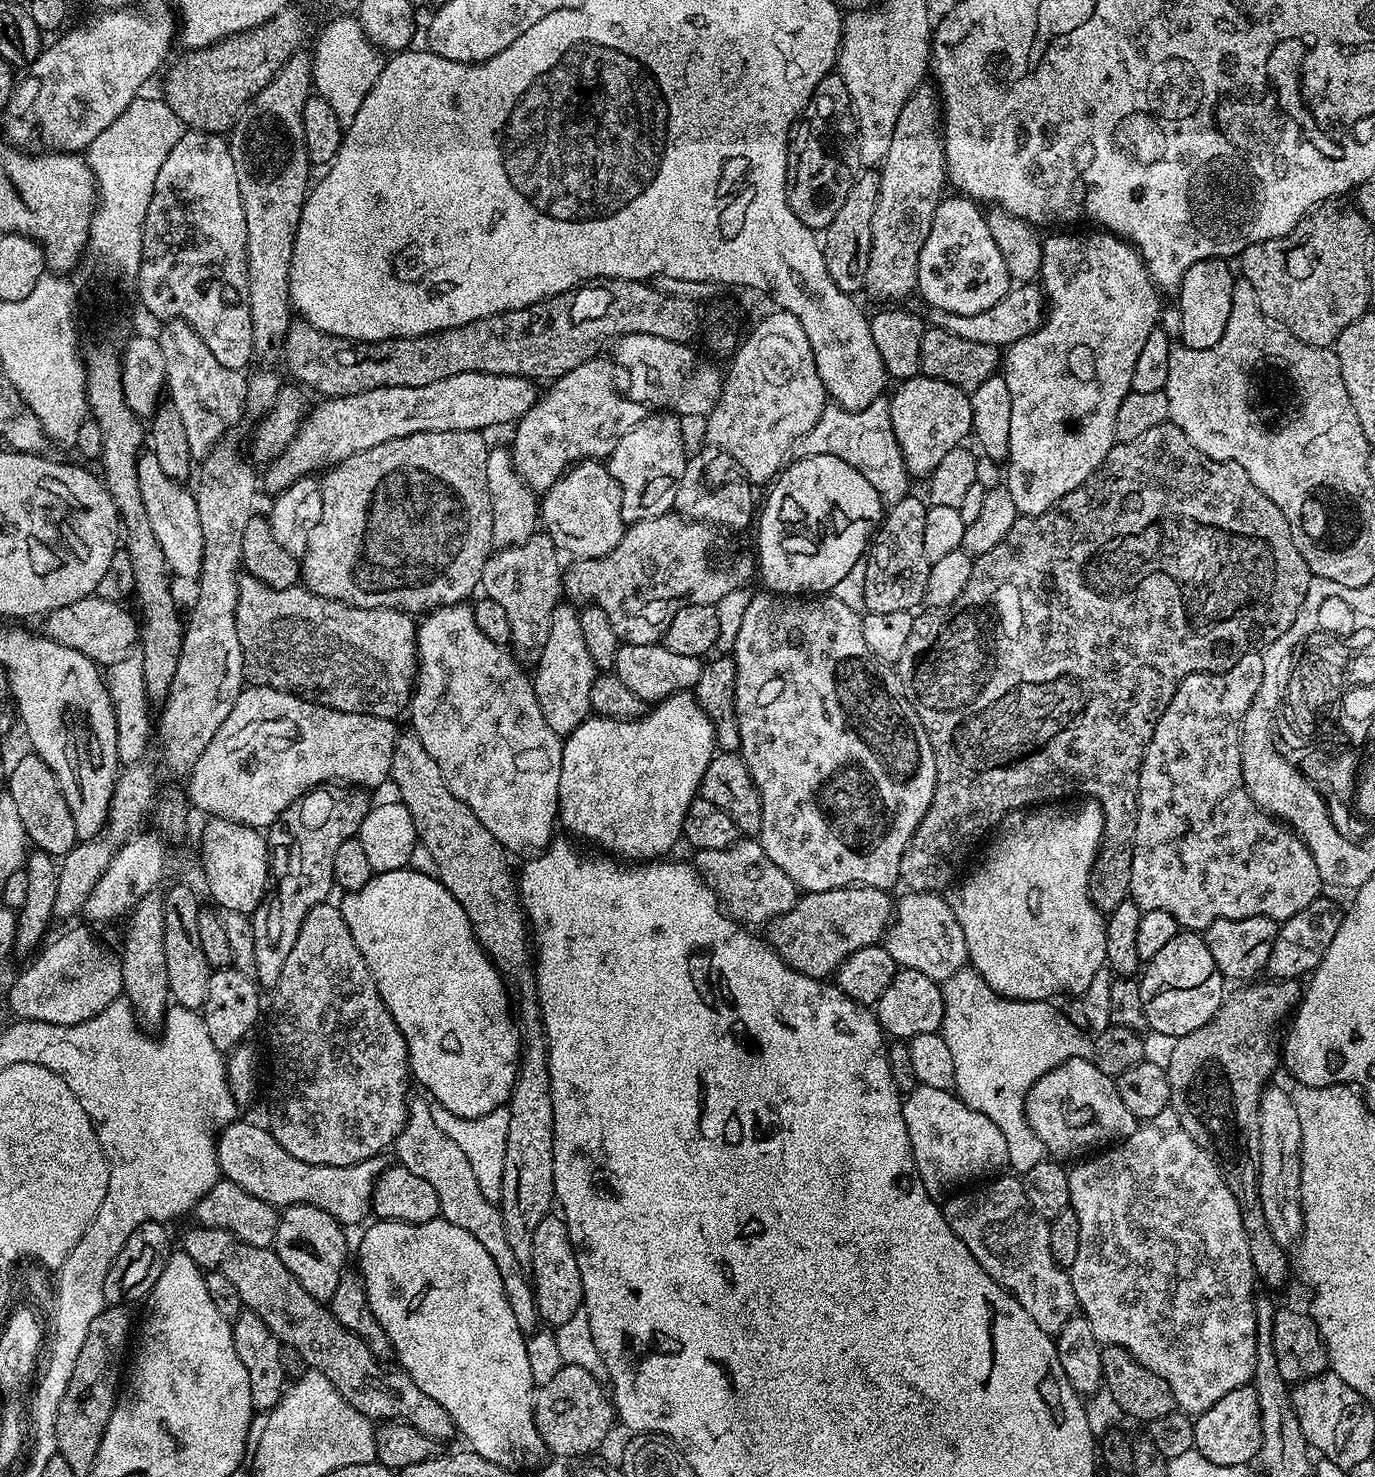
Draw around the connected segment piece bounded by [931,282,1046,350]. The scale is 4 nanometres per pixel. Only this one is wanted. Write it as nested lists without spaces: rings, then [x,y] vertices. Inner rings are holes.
[[[1020,282],[1009,287],[1006,295],[990,310],[982,310],[982,314],[954,314],[953,312],[931,313],[931,323],[937,328],[946,330],[958,338],[966,338],[966,342],[982,342],[1001,350],[1009,344],[1026,338],[1034,330],[1038,330],[1046,315],[1046,297],[1041,285],[1036,282]]]

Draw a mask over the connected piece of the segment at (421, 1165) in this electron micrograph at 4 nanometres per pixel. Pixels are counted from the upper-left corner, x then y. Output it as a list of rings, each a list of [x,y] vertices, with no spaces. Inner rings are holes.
[[[413,1099],[408,1105],[408,1120],[394,1145],[394,1153],[400,1159],[397,1160],[399,1167],[410,1170],[410,1174],[418,1174],[418,1178],[426,1178],[426,1182],[430,1182],[438,1194],[440,1216],[466,1230],[466,1234],[474,1234],[474,1238],[482,1242],[490,1258],[494,1258],[498,1274],[502,1274],[502,1290],[506,1294],[506,1302],[510,1302],[514,1319],[522,1331],[532,1334],[536,1324],[541,1323],[536,1295],[532,1293],[532,1281],[526,1275],[525,1265],[520,1264],[518,1258],[514,1258],[514,1250],[510,1250],[499,1207],[482,1194],[474,1179],[474,1170],[470,1170],[470,1162],[466,1162],[466,1154],[462,1154],[462,1150],[458,1150],[458,1145],[450,1142],[446,1134],[442,1134],[440,1127],[434,1123],[432,1104],[424,1100]]]

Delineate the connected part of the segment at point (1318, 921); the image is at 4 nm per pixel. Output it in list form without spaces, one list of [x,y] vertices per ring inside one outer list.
[[[1321,894],[1314,902],[1310,902],[1310,906],[1305,906],[1298,910],[1298,914],[1283,921],[1276,930],[1274,950],[1270,950],[1267,975],[1278,980],[1300,980],[1315,972],[1326,950],[1330,950],[1334,934],[1338,934],[1341,915],[1342,908],[1328,894]]]

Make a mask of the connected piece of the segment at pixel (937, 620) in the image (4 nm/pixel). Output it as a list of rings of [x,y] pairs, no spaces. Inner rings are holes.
[[[1171,422],[1153,426],[1146,430],[1146,434],[1125,444],[1113,444],[1090,478],[1086,478],[1082,486],[1070,490],[1070,494],[1050,506],[1050,510],[1037,516],[1017,515],[1006,538],[1002,538],[994,550],[986,550],[986,554],[975,557],[970,582],[966,582],[966,590],[958,594],[958,599],[948,608],[928,608],[913,619],[910,639],[906,642],[906,650],[902,650],[898,679],[930,738],[936,763],[936,785],[930,810],[926,810],[918,830],[914,830],[910,838],[908,849],[902,854],[899,883],[905,884],[903,887],[910,892],[939,893],[944,890],[940,888],[957,879],[956,871],[971,854],[972,847],[992,827],[993,831],[1009,812],[1027,810],[1045,802],[1063,801],[1068,788],[1077,788],[1080,794],[1102,806],[1104,833],[1090,870],[1088,893],[1099,912],[1112,912],[1114,906],[1130,896],[1132,843],[1140,801],[1140,767],[1146,746],[1154,734],[1154,726],[1158,726],[1158,718],[1162,718],[1166,706],[1170,706],[1170,698],[1174,698],[1178,686],[1190,674],[1225,672],[1248,652],[1263,650],[1282,638],[1282,634],[1290,630],[1294,618],[1298,618],[1298,610],[1302,610],[1312,577],[1306,558],[1302,558],[1298,546],[1294,546],[1286,514],[1282,514],[1282,510],[1278,510],[1278,506],[1274,506],[1274,502],[1250,482],[1250,474],[1234,462],[1215,460],[1202,454],[1202,450],[1198,450],[1198,446],[1194,446],[1194,442],[1190,442],[1190,438],[1186,438],[1186,434]]]

